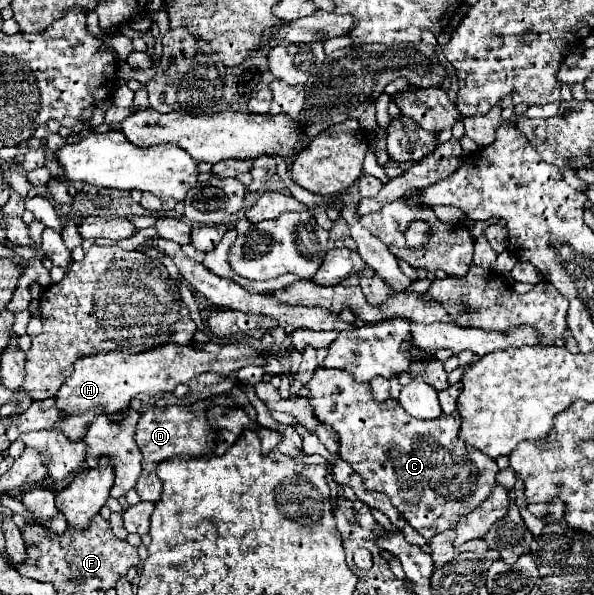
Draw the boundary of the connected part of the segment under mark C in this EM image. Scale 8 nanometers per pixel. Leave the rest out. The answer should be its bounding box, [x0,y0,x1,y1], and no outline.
[298,369,498,539]

